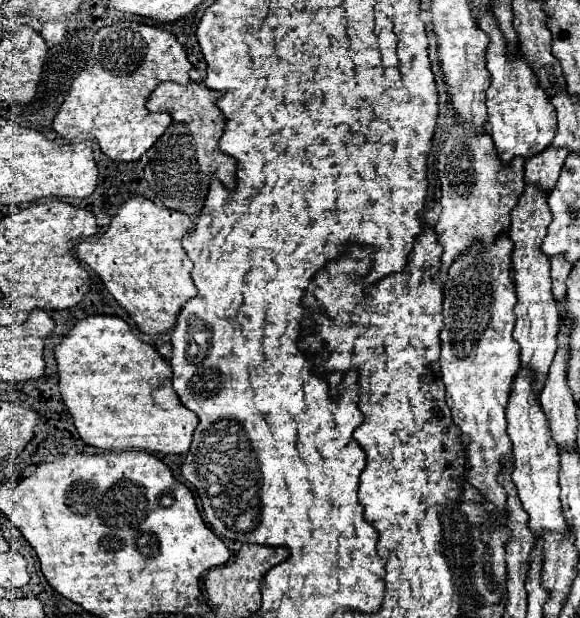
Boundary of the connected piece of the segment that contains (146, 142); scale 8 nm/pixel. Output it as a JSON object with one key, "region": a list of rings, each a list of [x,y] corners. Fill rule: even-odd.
{"region":[[[128,19],[112,23],[108,27],[102,27],[94,35],[90,61],[80,71],[80,75],[72,81],[72,85],[64,97],[64,103],[60,105],[60,109],[52,121],[52,129],[64,139],[76,139],[82,133],[94,135],[102,153],[108,155],[110,159],[138,161],[156,143],[156,139],[172,122],[171,116],[166,112],[148,111],[144,107],[146,97],[156,89],[156,85],[160,81],[188,83],[190,81],[190,77],[188,77],[190,67],[192,67],[192,63],[188,61],[184,47],[166,29],[160,29],[156,25],[146,25],[140,21],[128,21]]]}

